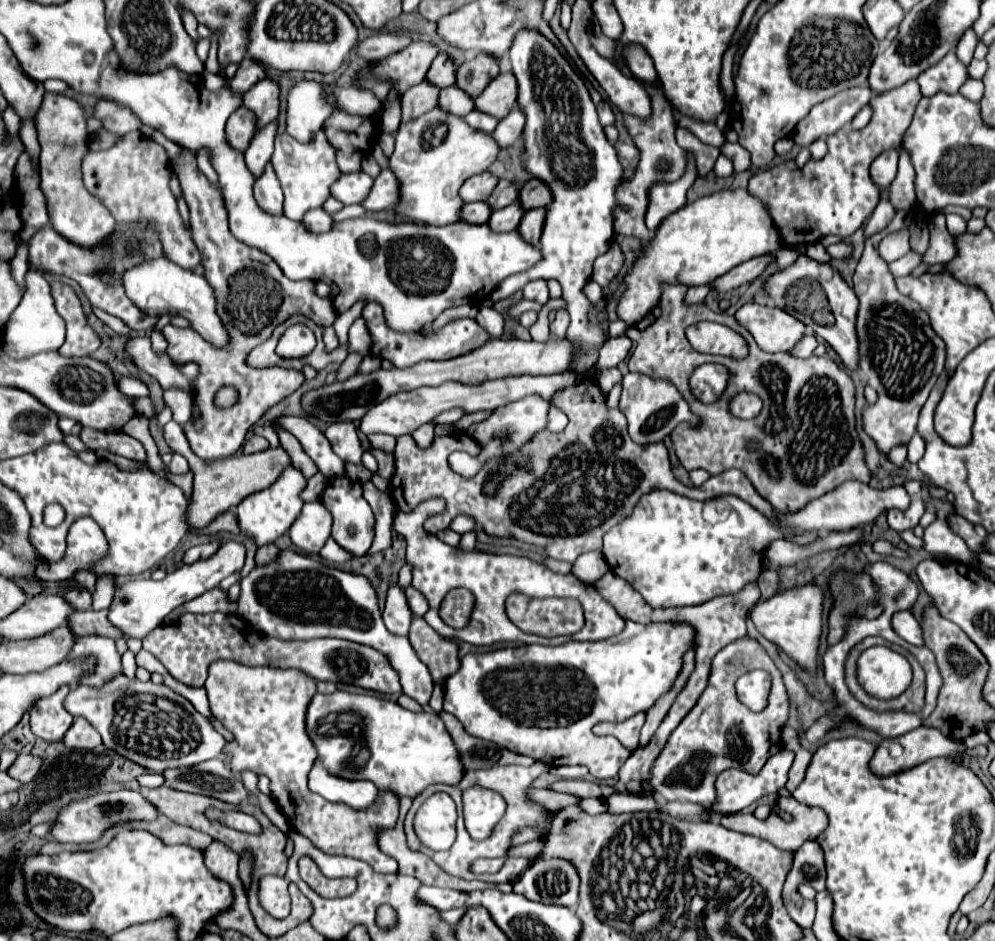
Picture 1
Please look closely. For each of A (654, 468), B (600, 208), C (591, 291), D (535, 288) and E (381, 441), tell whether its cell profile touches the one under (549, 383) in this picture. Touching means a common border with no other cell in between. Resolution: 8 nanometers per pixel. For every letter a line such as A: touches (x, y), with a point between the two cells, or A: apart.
A: touches (562, 387)
B: touches (574, 374)
C: apart
D: apart
E: touches (383, 433)

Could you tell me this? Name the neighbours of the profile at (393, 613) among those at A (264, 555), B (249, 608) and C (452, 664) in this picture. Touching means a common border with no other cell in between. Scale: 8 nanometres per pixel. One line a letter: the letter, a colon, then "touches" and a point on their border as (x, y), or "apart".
A: apart
B: touches (388, 629)
C: touches (410, 625)

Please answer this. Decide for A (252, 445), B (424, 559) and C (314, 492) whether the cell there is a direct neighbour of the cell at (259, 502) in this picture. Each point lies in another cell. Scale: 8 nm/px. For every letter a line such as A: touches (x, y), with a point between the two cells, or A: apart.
A: apart
B: apart
C: touches (300, 493)

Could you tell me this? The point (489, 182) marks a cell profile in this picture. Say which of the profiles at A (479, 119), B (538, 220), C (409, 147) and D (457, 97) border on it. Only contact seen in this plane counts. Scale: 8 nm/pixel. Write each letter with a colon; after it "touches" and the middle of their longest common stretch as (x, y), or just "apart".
A: apart
B: apart
C: touches (464, 181)
D: apart

